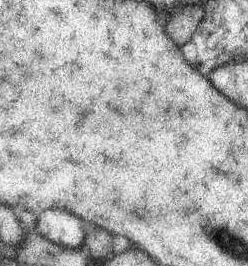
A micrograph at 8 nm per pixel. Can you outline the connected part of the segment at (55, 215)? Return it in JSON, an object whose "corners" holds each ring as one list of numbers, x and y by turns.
{"corners":[[49,209,37,214,35,231,53,243,77,249,85,247,85,237,88,236,85,223,63,209]]}

